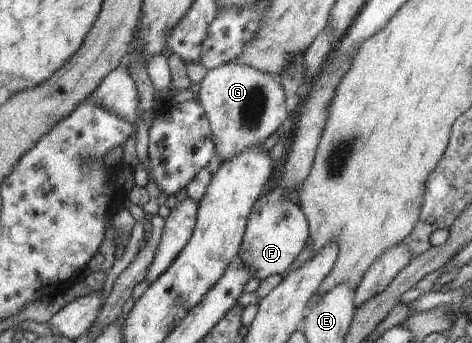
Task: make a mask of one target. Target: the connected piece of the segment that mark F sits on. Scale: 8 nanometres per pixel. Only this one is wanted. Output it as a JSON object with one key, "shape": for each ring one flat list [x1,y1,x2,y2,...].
{"shape":[[264,188,248,216,237,255,242,267,253,272,253,277,259,282,273,275,284,276,298,253,306,247,308,236,309,223,298,203,275,190,268,191]]}

